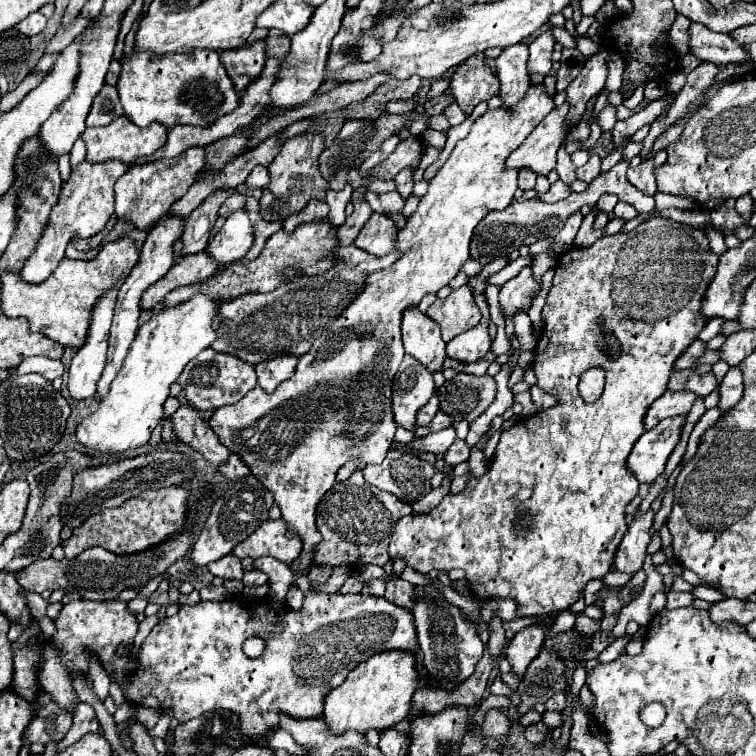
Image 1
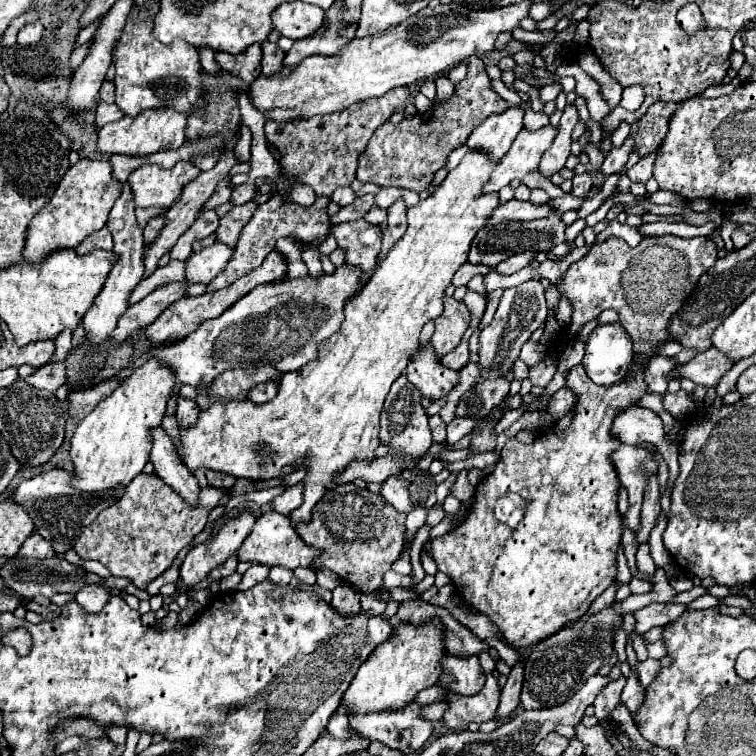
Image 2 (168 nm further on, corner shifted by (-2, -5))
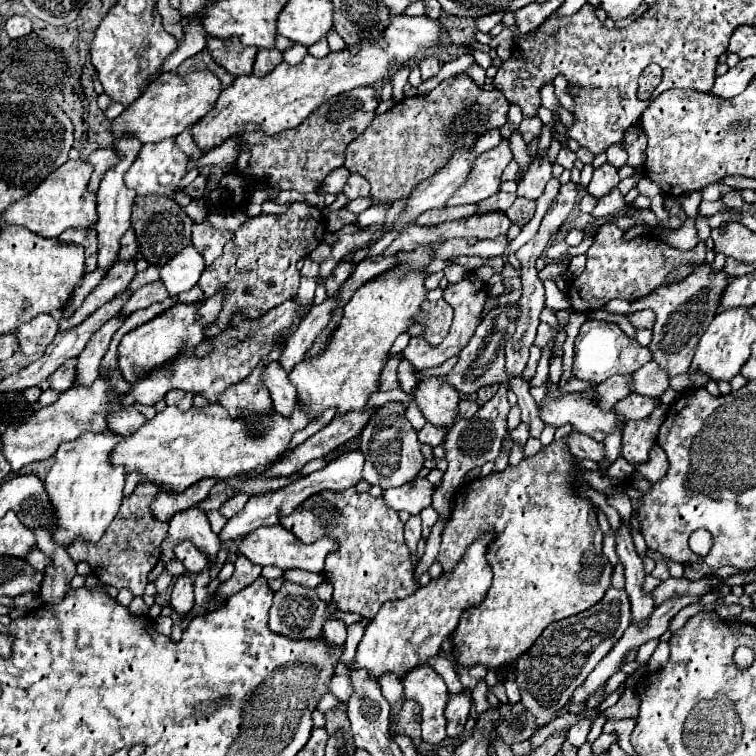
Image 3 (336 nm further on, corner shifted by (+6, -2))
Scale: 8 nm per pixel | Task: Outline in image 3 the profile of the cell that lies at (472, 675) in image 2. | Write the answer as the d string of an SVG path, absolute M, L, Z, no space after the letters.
M465 691L463 695L451 695L447 703L447 737L457 739L463 733L465 721L469 717L469 707L471 707L471 693Z

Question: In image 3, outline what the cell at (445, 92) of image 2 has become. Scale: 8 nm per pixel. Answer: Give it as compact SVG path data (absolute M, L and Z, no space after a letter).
M427 55L427 57L421 57L421 59L419 59L419 69L421 69L423 79L429 79L429 77L433 77L435 73L439 73L441 65L439 65L439 61L437 61L435 57Z

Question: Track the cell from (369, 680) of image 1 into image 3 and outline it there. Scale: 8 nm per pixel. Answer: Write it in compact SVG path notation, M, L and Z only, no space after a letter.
M491 533L481 535L467 547L463 559L449 573L441 573L441 577L431 579L427 585L419 587L417 593L409 595L407 599L387 601L379 609L375 619L369 621L369 625L365 627L365 635L357 649L355 665L365 667L373 677L381 677L389 671L403 677L413 667L437 655L441 651L441 643L459 625L461 615L467 609L479 605L491 587L493 573L485 557L491 541Z

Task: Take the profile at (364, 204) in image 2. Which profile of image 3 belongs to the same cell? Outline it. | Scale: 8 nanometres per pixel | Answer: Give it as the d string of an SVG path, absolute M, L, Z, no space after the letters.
M353 173L349 175L345 187L343 187L343 193L347 199L357 199L357 197L367 197L369 195L369 183L363 175L359 173Z

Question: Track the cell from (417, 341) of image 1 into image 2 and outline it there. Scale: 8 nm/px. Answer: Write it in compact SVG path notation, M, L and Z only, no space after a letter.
M431 344L417 346L407 366L407 378L423 396L433 400L449 394L459 382L459 374L455 370L447 370L447 366L441 364Z

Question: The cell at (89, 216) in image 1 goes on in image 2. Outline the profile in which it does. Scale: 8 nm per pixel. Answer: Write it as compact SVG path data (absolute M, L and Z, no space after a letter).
M109 158L79 160L67 170L47 206L31 220L23 258L31 264L39 264L43 258L51 256L51 252L79 246L79 242L107 224L111 206L119 198L121 188L123 184L113 178L113 166Z

